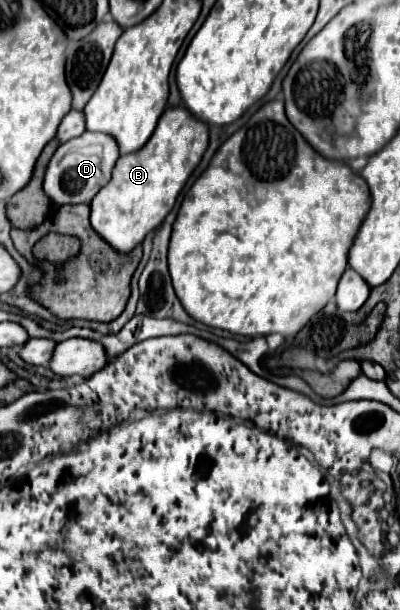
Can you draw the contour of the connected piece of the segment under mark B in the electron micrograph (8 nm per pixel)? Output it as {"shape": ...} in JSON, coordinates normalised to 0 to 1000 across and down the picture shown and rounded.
{"shape":[[[460,175],[415,179],[390,205],[380,228],[365,241],[340,251],[295,261],[280,297],[255,307],[240,326],[225,333],[230,375],[265,395],[285,411],[325,415],[360,389],[390,379],[415,352],[430,346],[455,307],[500,267],[520,241],[520,208],[480,195]]]}

